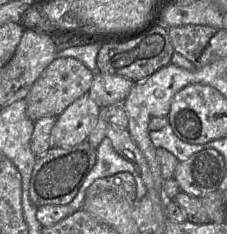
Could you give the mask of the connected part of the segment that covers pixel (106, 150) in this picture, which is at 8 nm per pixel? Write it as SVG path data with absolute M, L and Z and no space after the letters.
M105 137L96 148L96 151L97 160L94 167L85 178L74 199L68 204L70 213L82 208L86 190L95 180L112 176L119 172L128 172L134 177L137 186L137 203L147 194L144 182L134 165L115 151L109 138Z

